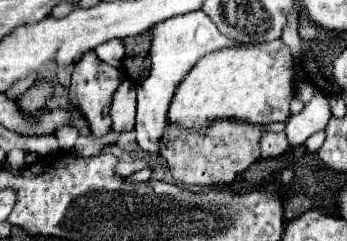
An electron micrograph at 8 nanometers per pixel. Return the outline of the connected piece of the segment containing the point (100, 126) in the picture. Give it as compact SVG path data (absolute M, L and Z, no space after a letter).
M85 52L83 58L75 64L75 70L71 76L71 86L69 86L69 104L83 114L83 118L89 124L91 134L95 134L95 136L103 136L111 130L113 122L111 122L109 110L111 110L113 94L121 84L121 76L123 74L119 68L113 68L113 66L101 62L95 52Z

